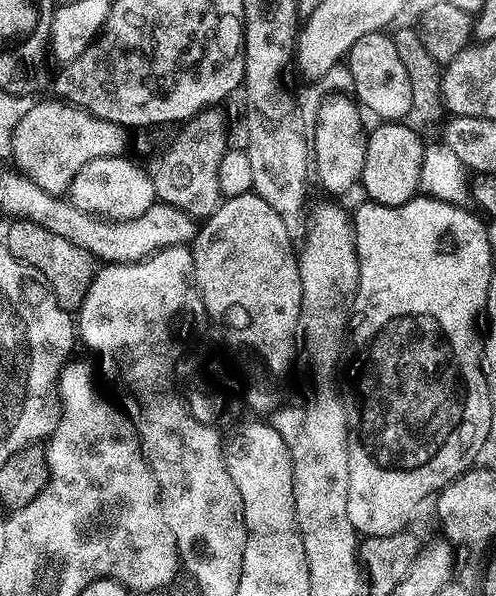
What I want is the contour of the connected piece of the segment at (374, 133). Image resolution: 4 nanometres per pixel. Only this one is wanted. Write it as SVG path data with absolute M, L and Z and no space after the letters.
M382 122L379 128L369 129L366 153L360 179L360 188L366 191L365 199L384 206L400 206L419 195L421 182L423 138L406 122Z

